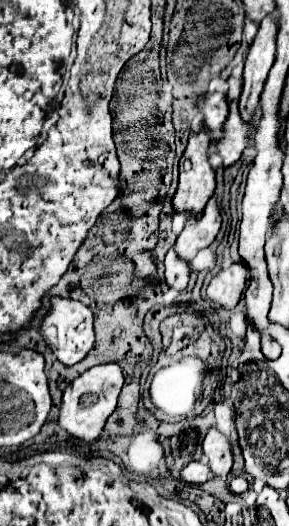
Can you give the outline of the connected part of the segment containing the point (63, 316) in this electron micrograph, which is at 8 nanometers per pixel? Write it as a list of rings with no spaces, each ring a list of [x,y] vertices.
[[[52,296],[50,306],[38,326],[38,332],[42,334],[42,338],[50,346],[50,350],[56,354],[56,358],[66,366],[72,366],[72,364],[80,362],[90,352],[90,348],[94,344],[92,320],[94,320],[94,316],[92,316],[90,308],[84,306],[82,302],[62,298],[62,296]]]

